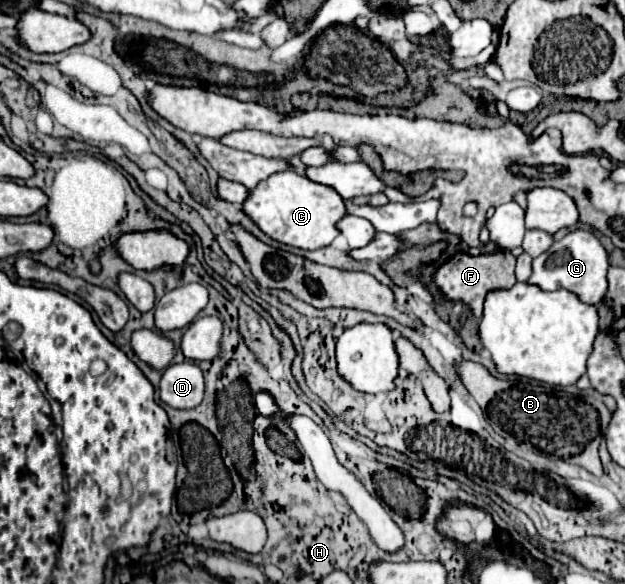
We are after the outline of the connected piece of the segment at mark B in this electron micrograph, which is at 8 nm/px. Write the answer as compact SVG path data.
M469 360L459 364L459 376L497 434L511 434L519 442L529 442L551 458L579 464L595 476L603 474L597 452L601 442L599 412L595 406L591 406L591 402L587 402L587 396L565 392L559 386L543 386L531 378L501 380L495 378L485 366Z

